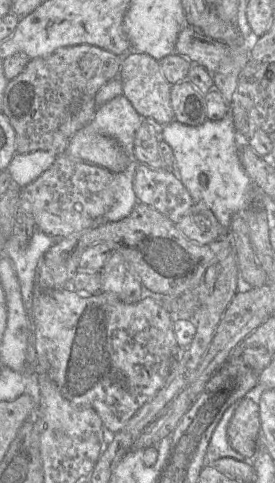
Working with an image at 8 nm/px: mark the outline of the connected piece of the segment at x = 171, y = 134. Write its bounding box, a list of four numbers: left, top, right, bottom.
[161,112,253,231]

